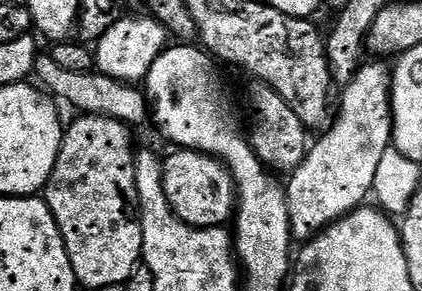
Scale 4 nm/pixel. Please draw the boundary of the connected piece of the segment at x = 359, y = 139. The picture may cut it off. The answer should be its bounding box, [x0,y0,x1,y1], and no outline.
[286,62,392,242]

